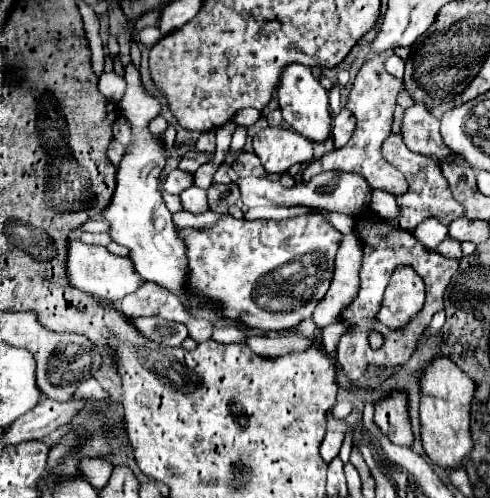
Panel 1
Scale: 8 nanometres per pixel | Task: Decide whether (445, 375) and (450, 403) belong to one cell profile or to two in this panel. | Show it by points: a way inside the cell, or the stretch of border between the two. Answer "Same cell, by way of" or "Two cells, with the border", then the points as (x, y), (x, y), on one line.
Same cell, by way of (455, 401)

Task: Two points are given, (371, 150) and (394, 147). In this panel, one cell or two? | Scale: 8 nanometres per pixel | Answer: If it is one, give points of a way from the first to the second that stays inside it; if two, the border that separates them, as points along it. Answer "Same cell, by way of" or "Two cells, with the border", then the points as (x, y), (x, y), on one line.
Two cells, with the border (392, 131), (391, 135), (382, 145), (382, 153), (393, 166), (396, 166), (405, 175), (408, 182), (408, 190), (404, 194), (396, 195)

